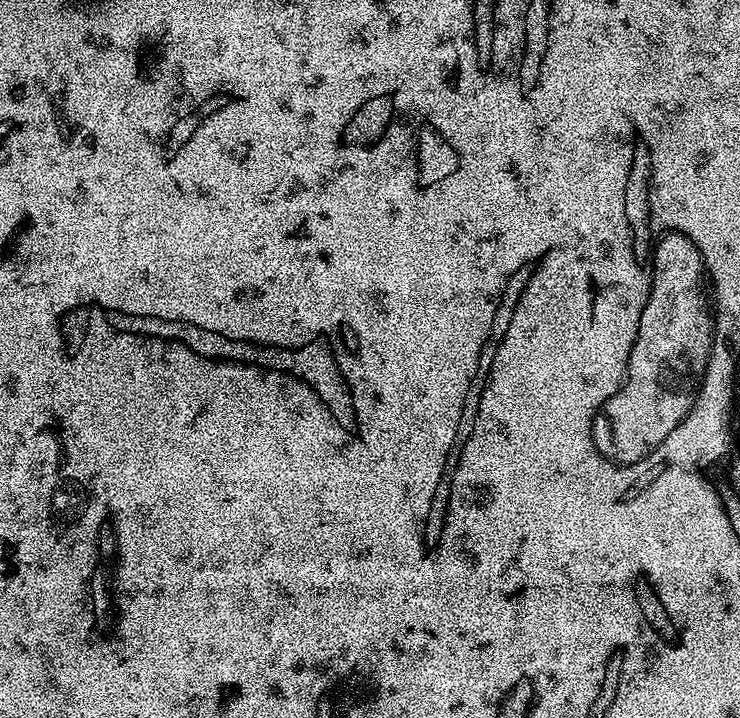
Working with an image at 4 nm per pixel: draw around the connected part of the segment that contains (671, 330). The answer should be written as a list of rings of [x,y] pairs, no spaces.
[[[681,232],[661,235],[650,252],[650,279],[650,294],[640,315],[638,334],[628,359],[628,375],[618,391],[596,413],[592,423],[594,446],[615,464],[644,460],[662,442],[666,442],[670,430],[677,428],[688,417],[712,353],[714,312],[706,291],[704,259],[696,242]]]

